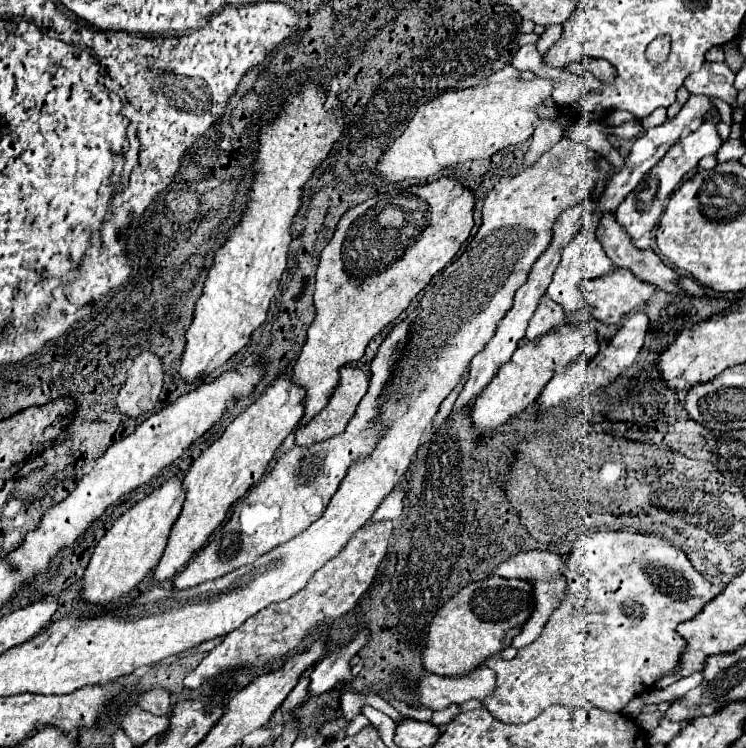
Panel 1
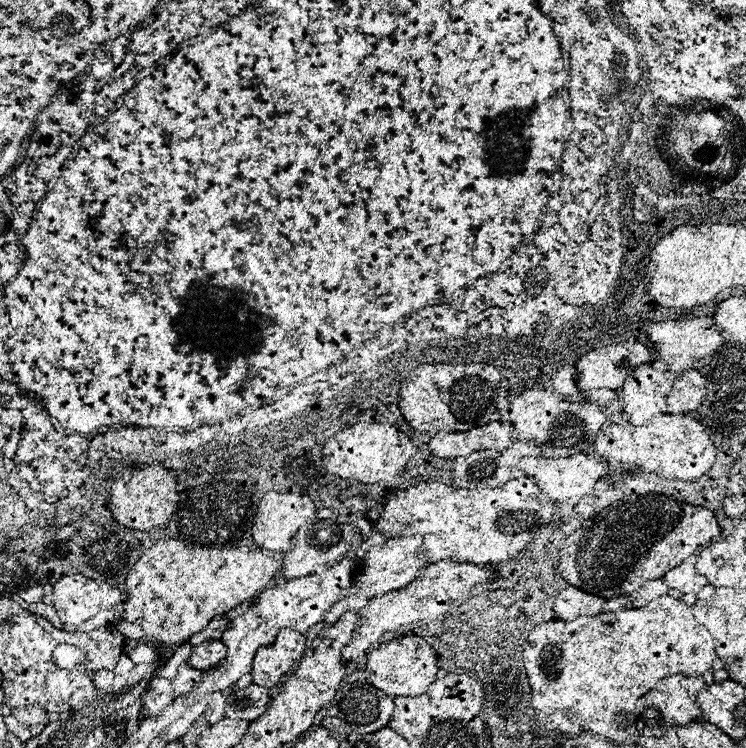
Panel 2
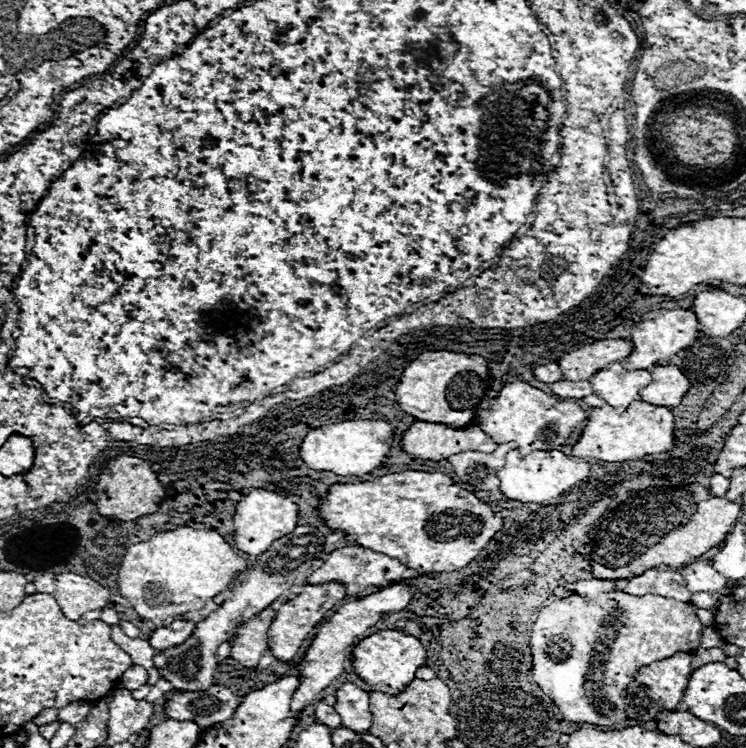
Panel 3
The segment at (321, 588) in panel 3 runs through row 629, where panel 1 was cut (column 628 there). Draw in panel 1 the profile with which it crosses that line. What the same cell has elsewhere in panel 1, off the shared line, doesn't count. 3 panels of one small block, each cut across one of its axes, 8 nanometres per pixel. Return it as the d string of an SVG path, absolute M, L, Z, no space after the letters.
M614 268L612 274L604 276L604 278L596 278L592 282L584 282L582 284L582 292L584 292L584 300L586 300L586 308L588 312L604 322L604 324L618 324L626 314L630 314L632 310L640 310L644 306L648 306L650 298L654 296L654 286L640 282L630 270L620 270Z

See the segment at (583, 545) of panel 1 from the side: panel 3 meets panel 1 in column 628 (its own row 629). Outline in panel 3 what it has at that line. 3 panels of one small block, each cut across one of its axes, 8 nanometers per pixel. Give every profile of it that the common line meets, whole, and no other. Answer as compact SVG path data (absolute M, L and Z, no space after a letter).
M612 590L600 592L598 598L588 604L586 598L570 594L568 598L560 598L550 606L542 608L532 626L530 648L534 682L554 700L566 720L612 728L614 724L626 720L622 692L634 680L634 670L638 670L638 666L648 666L658 658L668 658L678 650L694 652L700 646L702 628L704 626L694 614L692 604L678 602L672 598L662 598L656 594L632 596L624 590Z

